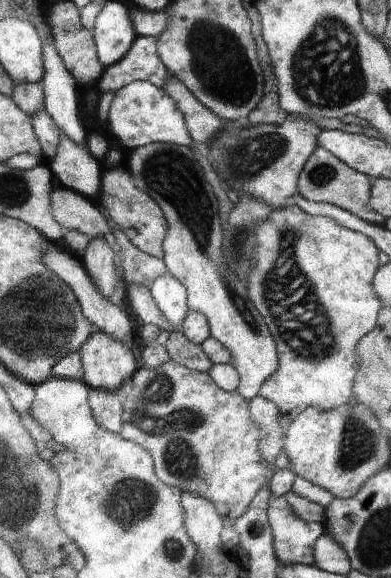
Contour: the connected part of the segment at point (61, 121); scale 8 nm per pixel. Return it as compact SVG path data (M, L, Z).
M51 36L43 39L45 76L40 81L45 89L45 110L61 132L77 144L85 144L86 128L80 116L77 82L66 69Z

